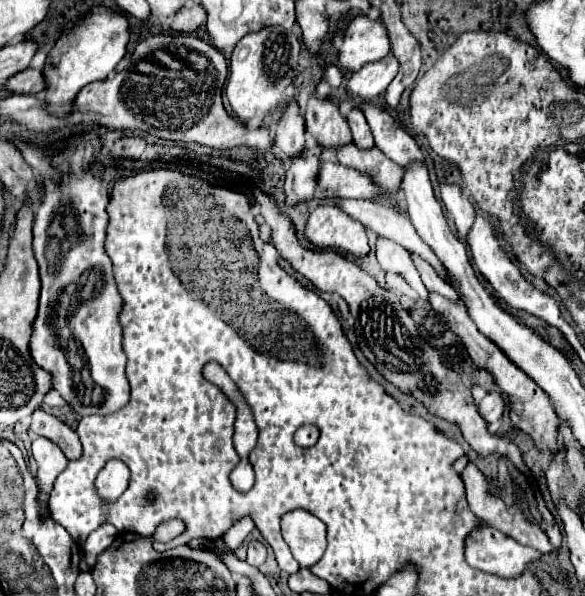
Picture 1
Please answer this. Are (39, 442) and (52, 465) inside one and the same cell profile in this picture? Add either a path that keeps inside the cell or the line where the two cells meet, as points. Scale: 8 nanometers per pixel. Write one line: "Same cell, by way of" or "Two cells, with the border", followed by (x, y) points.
Same cell, by way of (50, 454)

